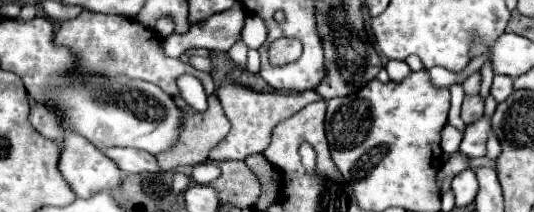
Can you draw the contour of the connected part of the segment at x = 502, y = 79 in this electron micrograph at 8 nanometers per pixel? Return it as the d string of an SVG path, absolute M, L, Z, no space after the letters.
M495 75L493 85L491 85L491 97L497 103L503 103L511 93L513 93L513 79L505 75Z

